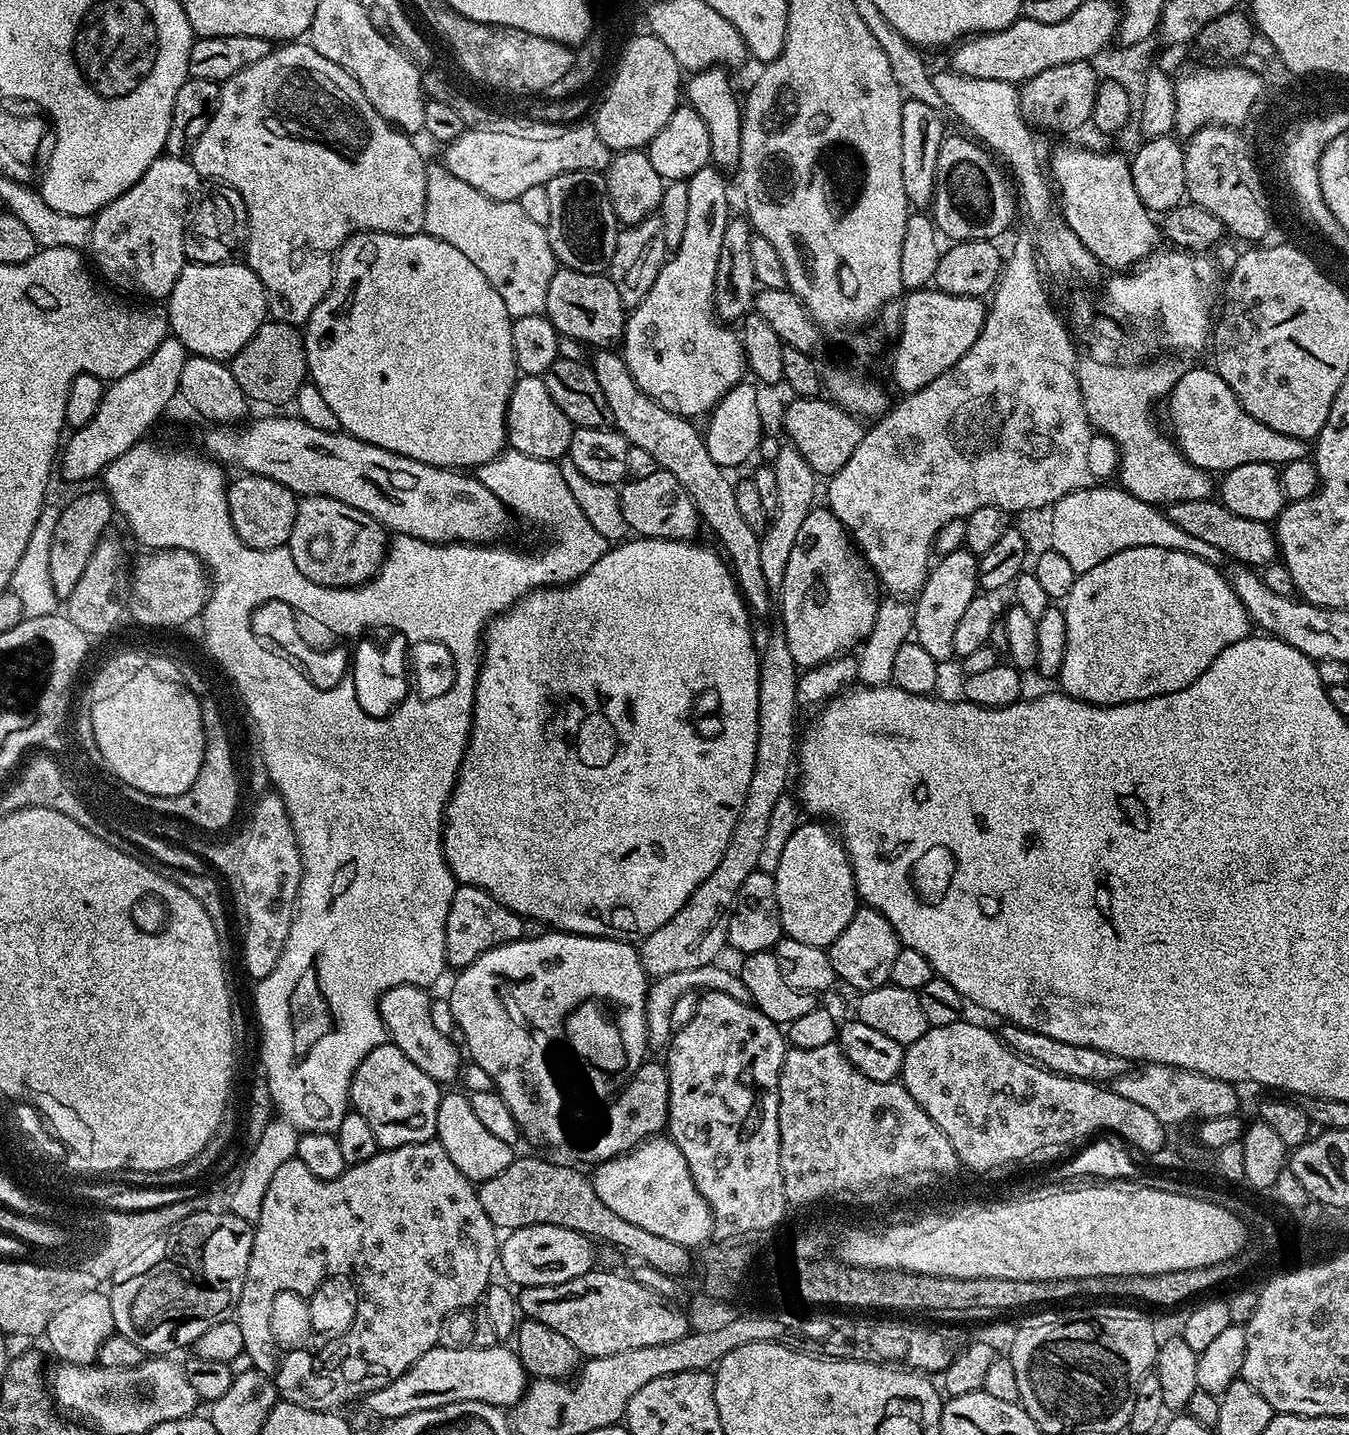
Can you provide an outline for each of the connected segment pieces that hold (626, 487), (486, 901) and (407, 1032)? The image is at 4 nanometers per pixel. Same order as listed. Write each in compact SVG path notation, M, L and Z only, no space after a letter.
M658 470L646 478L629 479L619 489L622 516L637 537L650 540L682 540L695 537L702 521L690 494L674 474Z
M460 884L450 902L450 914L446 914L445 961L447 967L452 970L465 968L470 966L470 962L486 954L486 950L521 939L522 926L525 923L525 917L502 906L502 902L486 894L486 890L469 884Z
M409 984L394 986L382 994L379 1006L380 1017L390 1043L398 1046L398 1050L402 1050L402 1054L406 1054L406 1058L410 1058L410 1062L414 1062L414 1066L422 1070L422 1074L426 1074L441 1086L448 1086L452 1079L455 1081L461 1075L460 1053L462 1056L462 1052L450 1042L448 1036L438 1034L438 1030L434 1030L434 1022L430 1022L427 1007L416 1008L416 1000L422 999L423 996L426 996L425 989L418 986Z

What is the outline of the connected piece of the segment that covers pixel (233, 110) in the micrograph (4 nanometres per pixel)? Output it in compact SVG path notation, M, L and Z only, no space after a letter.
M288 42L283 46L273 47L272 53L262 62L254 62L254 66L246 66L238 74L220 84L220 97L216 113L210 118L210 126L202 130L202 138L198 138L192 147L190 159L194 170L205 181L216 181L229 184L242 198L248 215L248 239L246 241L246 263L248 269L262 282L264 291L268 293L268 310L273 320L281 320L287 324L303 326L307 324L310 314L322 302L328 293L334 275L334 257L355 232L385 232L399 236L418 236L424 232L426 222L426 178L428 169L426 160L408 140L401 129L391 125L370 106L366 94L362 94L362 86L342 66L330 62L330 58L322 58L318 50L314 50L308 42Z

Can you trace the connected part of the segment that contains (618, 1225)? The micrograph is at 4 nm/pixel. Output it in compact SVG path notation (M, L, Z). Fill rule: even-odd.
M524 1156L513 1159L502 1174L494 1174L494 1178L483 1181L479 1185L480 1201L482 1210L486 1210L486 1218L497 1230L511 1230L513 1228L525 1228L526 1226L538 1226L539 1224L549 1224L550 1226L566 1226L566 1230L580 1232L583 1236L591 1238L593 1241L605 1240L608 1244L613 1244L616 1248L621 1248L628 1256L633 1256L636 1262L650 1266L662 1274L673 1278L681 1278L688 1272L688 1267L693 1267L694 1256L689 1248L682 1246L678 1242L670 1242L667 1238L658 1238L658 1234L650 1234L650 1230L642 1230L642 1226L634 1226L634 1222L626 1222L626 1218L614 1214L592 1186L591 1179L587 1175L583 1176L576 1168L567 1168L564 1164L555 1164L552 1160L543 1160L540 1156Z

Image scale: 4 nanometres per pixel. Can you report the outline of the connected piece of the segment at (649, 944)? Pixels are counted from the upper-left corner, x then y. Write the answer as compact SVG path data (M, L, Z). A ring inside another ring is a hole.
M776 630L776 633L768 640L768 645L763 645L760 652L760 678L758 680L758 750L754 758L754 774L750 774L750 790L746 790L746 802L742 802L742 814L738 814L738 822L734 826L734 834L730 838L730 842L726 846L726 854L722 854L722 862L718 862L718 866L714 866L714 874L710 874L710 878L706 878L706 882L702 882L702 886L698 886L698 890L694 890L694 894L690 894L690 898L686 902L686 906L682 906L682 910L678 910L678 914L674 914L674 918L670 918L670 922L666 922L666 926L658 926L658 930L654 930L654 934L645 936L639 941L638 951L640 961L644 967L644 971L649 977L657 978L668 974L681 973L682 970L695 970L700 966L706 966L713 963L717 959L720 951L725 951L728 942L728 927L730 926L730 914L732 908L736 904L736 895L742 886L742 882L746 882L746 878L750 878L750 874L758 869L758 858L762 855L762 845L766 843L766 830L770 827L770 814L774 811L774 802L778 802L778 798L782 798L789 791L788 788L788 767L793 767L794 757L798 752L798 731L796 732L796 711L798 705L796 702L796 681L798 679L798 669L794 662L794 654L790 654L790 646L786 642L783 631Z

